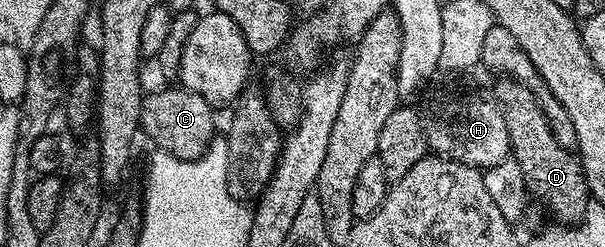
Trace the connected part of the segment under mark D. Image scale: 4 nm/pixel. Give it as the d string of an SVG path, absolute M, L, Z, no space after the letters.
M498 79L494 85L493 100L497 101L508 127L512 159L524 171L527 190L542 200L542 205L558 223L577 223L586 213L588 190L582 174L581 160L571 150L560 147L544 115L544 111L527 89L513 79Z

